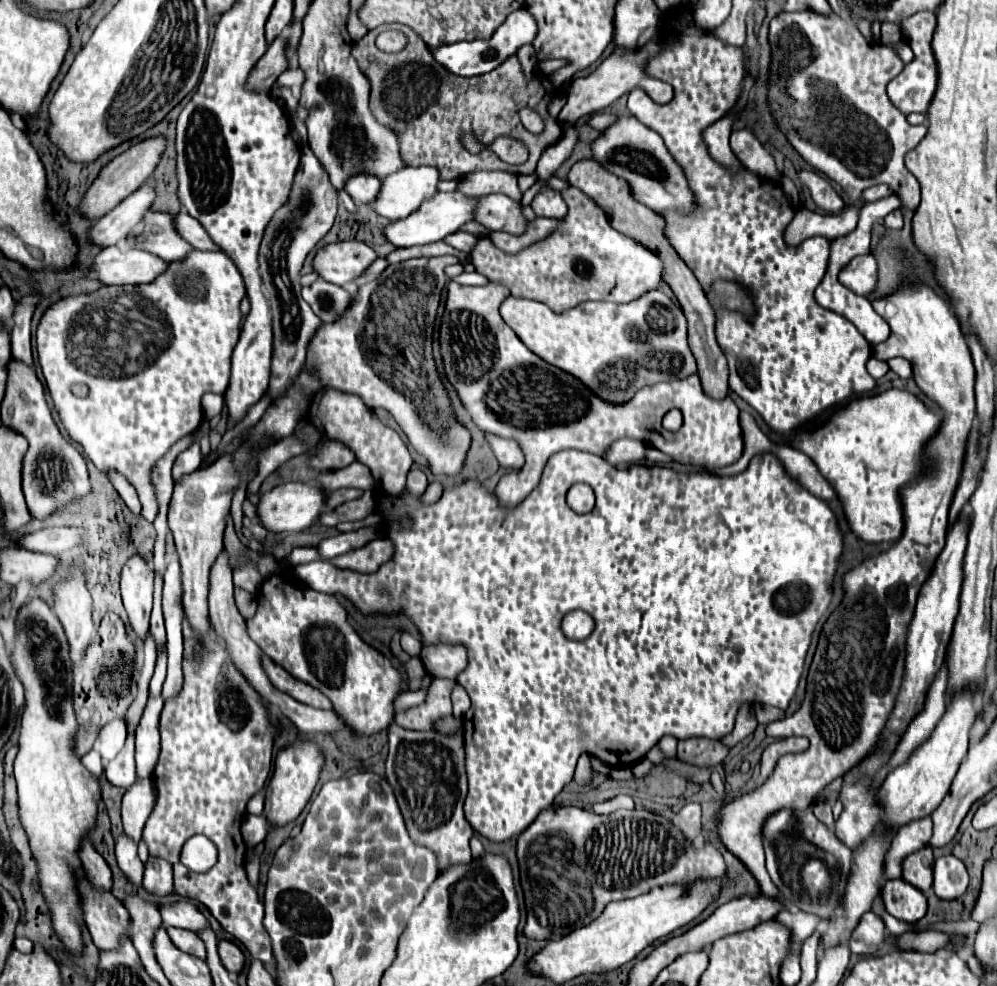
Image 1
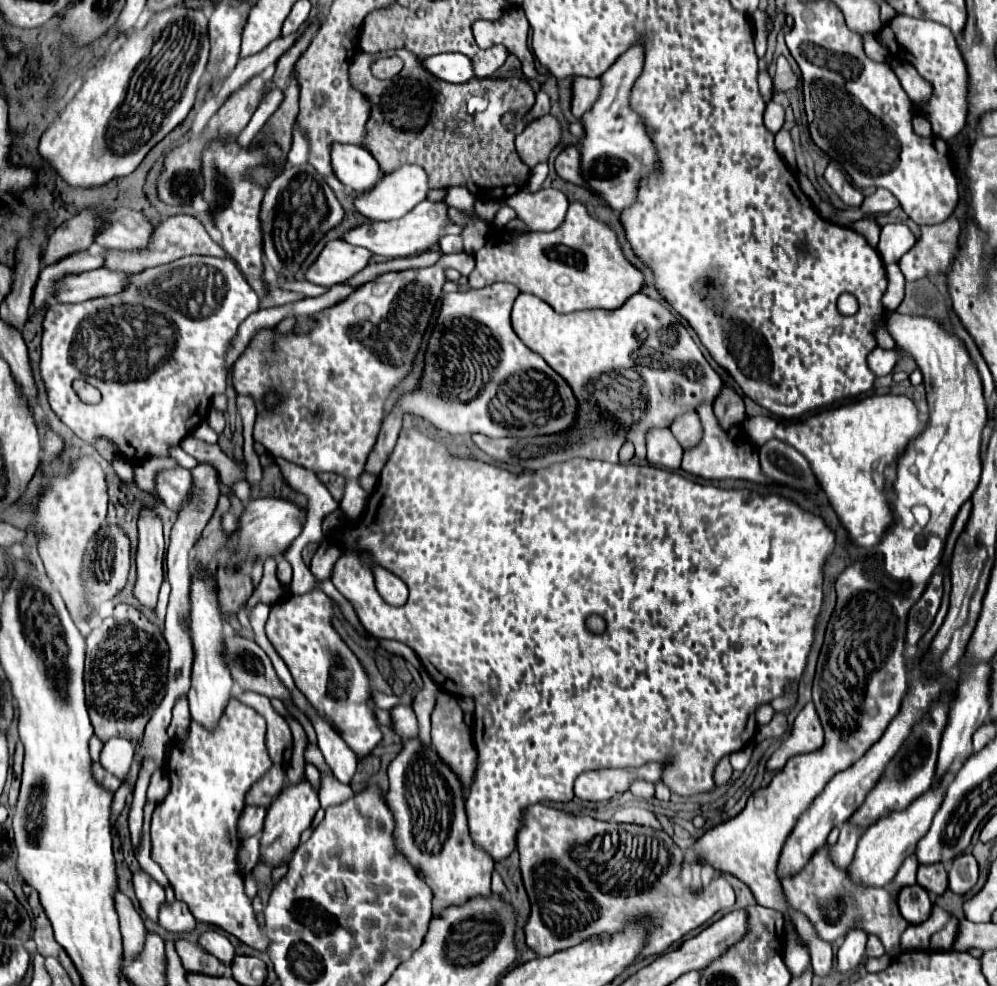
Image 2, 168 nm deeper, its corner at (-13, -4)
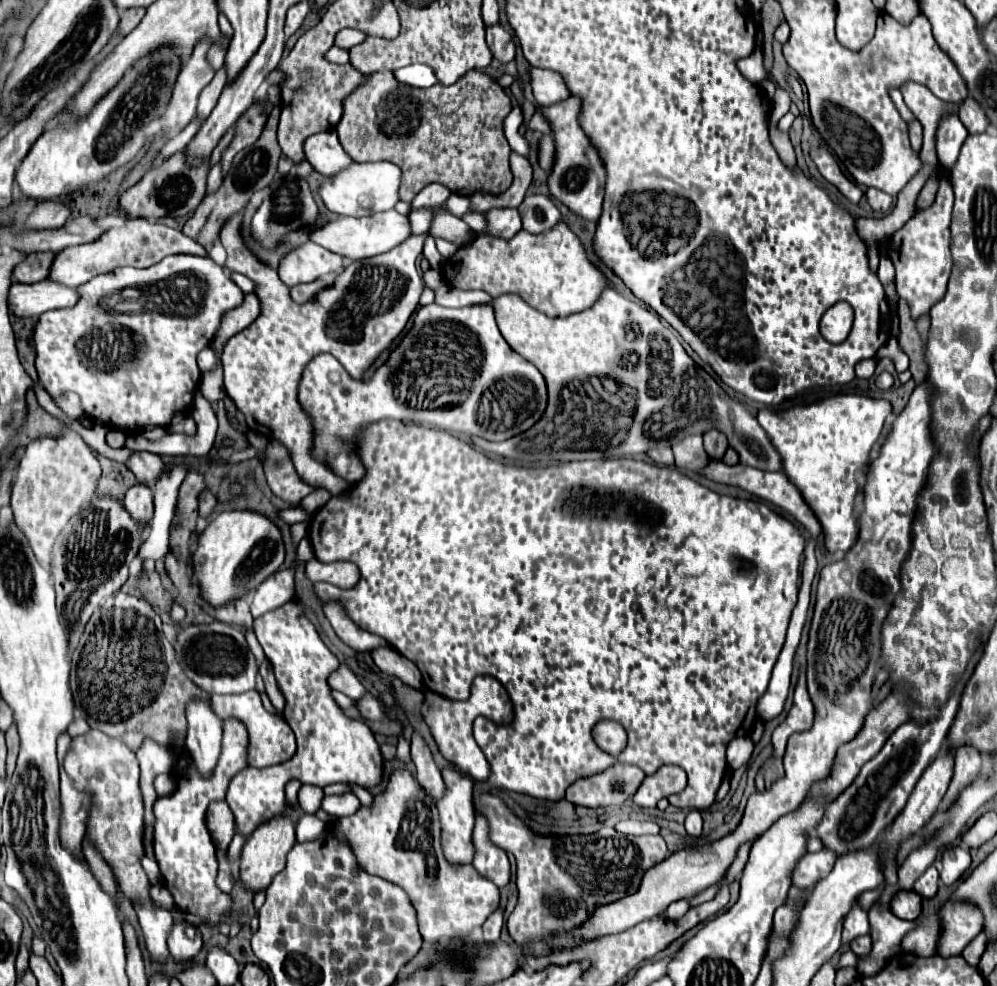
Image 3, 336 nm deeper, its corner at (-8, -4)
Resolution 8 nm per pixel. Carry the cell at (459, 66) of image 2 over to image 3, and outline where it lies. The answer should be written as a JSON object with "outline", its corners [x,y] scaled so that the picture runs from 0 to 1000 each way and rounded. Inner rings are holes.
{"outline":[[[411,65],[405,69],[395,71],[395,79],[403,85],[415,87],[415,89],[431,89],[435,87],[435,73],[427,69],[425,65]]]}

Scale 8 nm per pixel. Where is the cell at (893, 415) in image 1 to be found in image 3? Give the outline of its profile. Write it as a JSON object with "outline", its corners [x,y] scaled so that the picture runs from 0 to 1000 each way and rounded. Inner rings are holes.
{"outline":[[[841,400],[790,416],[766,414],[758,422],[774,452],[784,462],[784,479],[800,493],[804,505],[808,505],[808,511],[818,521],[826,540],[826,554],[832,562],[851,560],[861,548],[861,527],[857,523],[861,491],[857,481],[869,477],[871,460],[883,444],[887,426],[893,420],[895,412],[889,406]]]}

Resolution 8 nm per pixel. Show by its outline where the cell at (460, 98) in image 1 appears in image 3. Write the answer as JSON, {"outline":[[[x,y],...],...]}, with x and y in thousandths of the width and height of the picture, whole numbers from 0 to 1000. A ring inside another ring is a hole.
{"outline":[[[469,71],[457,85],[433,87],[433,89],[407,89],[393,79],[393,73],[371,75],[363,89],[355,91],[345,103],[345,118],[337,128],[339,142],[347,156],[355,164],[389,162],[403,172],[403,185],[399,199],[411,205],[425,189],[439,185],[459,199],[471,199],[475,195],[502,197],[512,191],[514,174],[510,168],[512,148],[504,134],[504,124],[514,112],[510,95],[489,75],[481,71]]]}

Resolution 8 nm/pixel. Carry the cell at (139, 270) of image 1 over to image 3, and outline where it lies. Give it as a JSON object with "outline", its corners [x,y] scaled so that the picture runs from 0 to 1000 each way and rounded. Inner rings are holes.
{"outline":[[[42,284],[38,288],[12,288],[8,296],[8,312],[18,323],[38,325],[40,318],[54,312],[74,310],[78,304],[76,292],[62,292],[62,288],[54,288]]]}

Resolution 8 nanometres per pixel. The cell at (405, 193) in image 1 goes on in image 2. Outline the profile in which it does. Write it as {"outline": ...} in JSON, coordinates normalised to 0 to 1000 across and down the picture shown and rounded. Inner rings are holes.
{"outline":[[[406,166],[404,170],[398,170],[396,174],[386,176],[384,183],[372,195],[366,195],[366,199],[360,199],[356,203],[356,211],[372,223],[398,223],[408,215],[412,215],[420,205],[424,205],[428,197],[430,197],[428,174],[422,168]]]}

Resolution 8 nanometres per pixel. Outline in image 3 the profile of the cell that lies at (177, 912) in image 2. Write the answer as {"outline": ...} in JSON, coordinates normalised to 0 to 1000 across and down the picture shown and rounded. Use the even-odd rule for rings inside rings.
{"outline":[[[187,935],[175,937],[169,959],[177,978],[191,978],[203,961],[203,947],[199,941],[189,941]]]}

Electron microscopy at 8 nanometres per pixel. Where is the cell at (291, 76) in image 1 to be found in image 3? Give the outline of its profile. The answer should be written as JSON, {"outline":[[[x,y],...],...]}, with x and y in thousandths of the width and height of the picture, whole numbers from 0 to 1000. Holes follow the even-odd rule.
{"outline":[[[215,166],[209,174],[209,183],[207,183],[207,197],[213,197],[221,191],[223,187],[223,178],[221,178],[221,166]]]}

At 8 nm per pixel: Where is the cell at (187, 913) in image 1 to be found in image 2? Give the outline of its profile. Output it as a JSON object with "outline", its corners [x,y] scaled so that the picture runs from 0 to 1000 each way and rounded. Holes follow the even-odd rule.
{"outline":[[[208,943],[208,945],[204,945],[204,947],[200,949],[200,957],[202,957],[208,966],[212,966],[214,970],[218,970],[222,976],[226,976],[226,978],[232,978],[234,970],[236,970],[236,961],[234,961],[234,957],[230,955],[230,951],[228,951],[226,947],[218,945],[218,943]]]}

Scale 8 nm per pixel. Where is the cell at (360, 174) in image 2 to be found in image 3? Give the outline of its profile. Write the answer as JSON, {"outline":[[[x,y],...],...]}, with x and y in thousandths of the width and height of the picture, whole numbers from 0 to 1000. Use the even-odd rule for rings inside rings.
{"outline":[[[337,132],[313,136],[311,140],[307,140],[305,158],[323,178],[335,178],[339,172],[353,166],[351,158],[347,158],[345,150],[339,144]]]}

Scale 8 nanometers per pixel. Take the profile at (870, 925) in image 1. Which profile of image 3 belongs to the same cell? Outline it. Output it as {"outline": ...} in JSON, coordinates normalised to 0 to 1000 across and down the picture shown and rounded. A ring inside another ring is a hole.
{"outline":[[[861,949],[853,955],[853,961],[857,968],[871,968],[875,963],[875,955],[873,955],[873,949]]]}

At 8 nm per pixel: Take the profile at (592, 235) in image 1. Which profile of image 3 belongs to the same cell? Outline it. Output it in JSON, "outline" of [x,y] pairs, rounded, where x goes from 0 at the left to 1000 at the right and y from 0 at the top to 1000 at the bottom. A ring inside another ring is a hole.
{"outline":[[[566,225],[544,237],[522,233],[514,243],[479,239],[475,245],[459,252],[445,268],[443,280],[455,292],[485,294],[493,302],[518,298],[550,320],[570,320],[592,312],[608,290],[606,278],[592,268],[584,245]]]}

